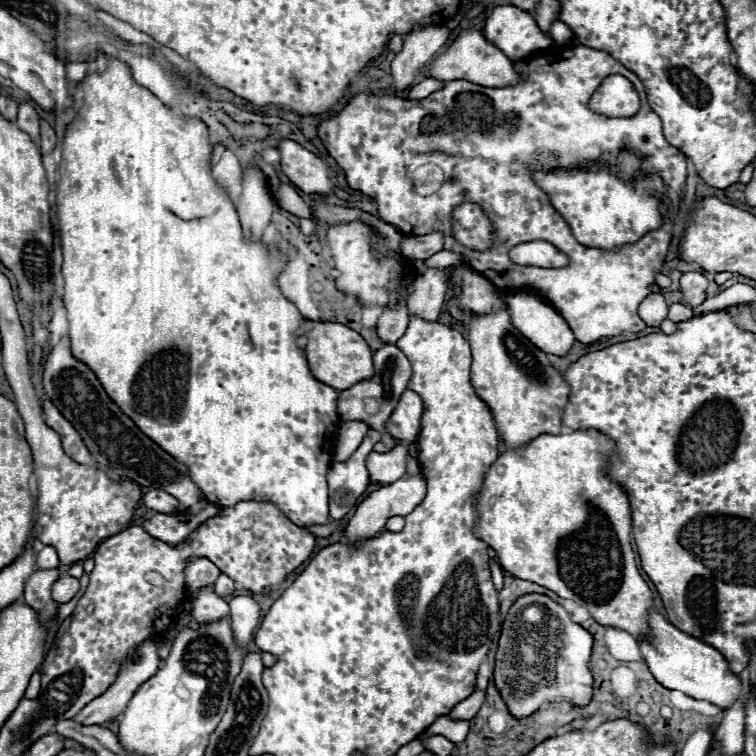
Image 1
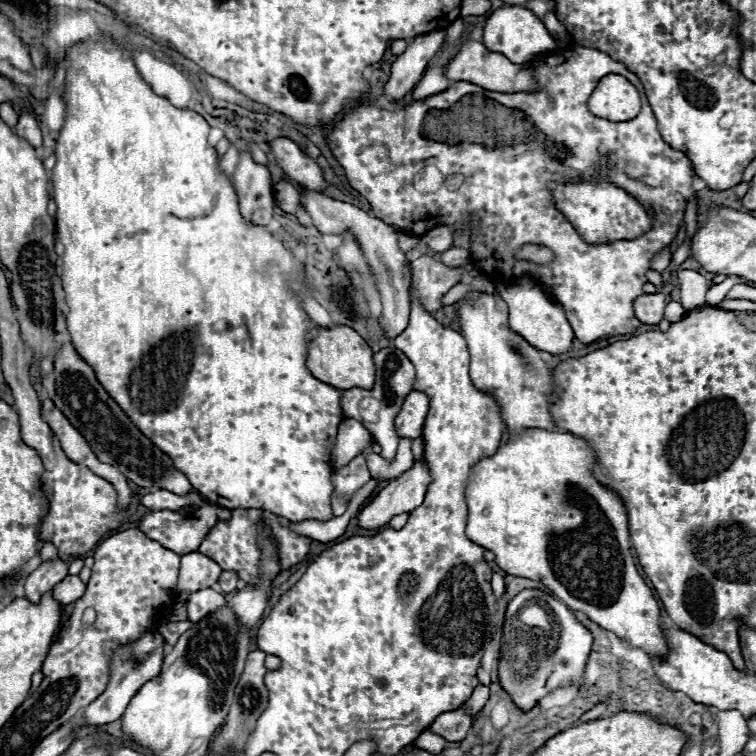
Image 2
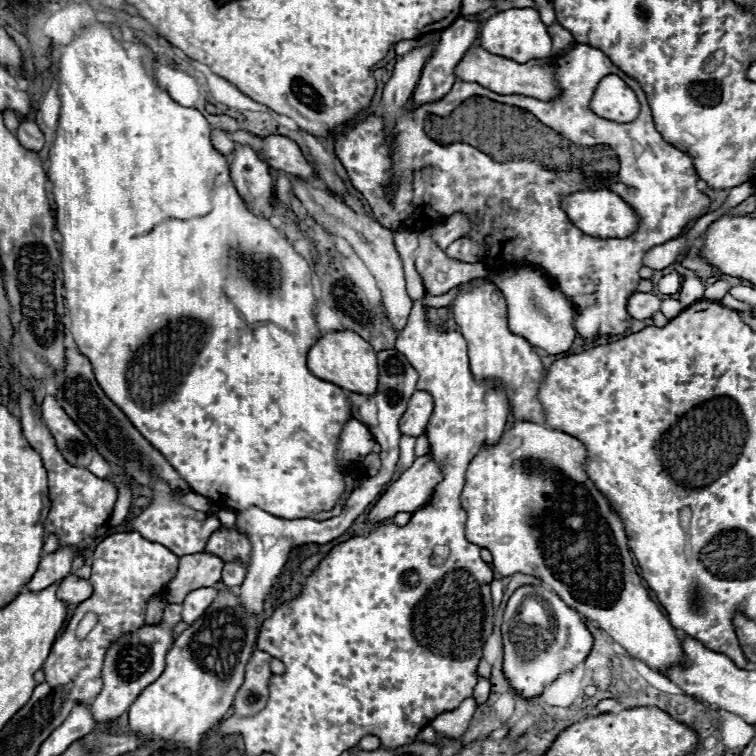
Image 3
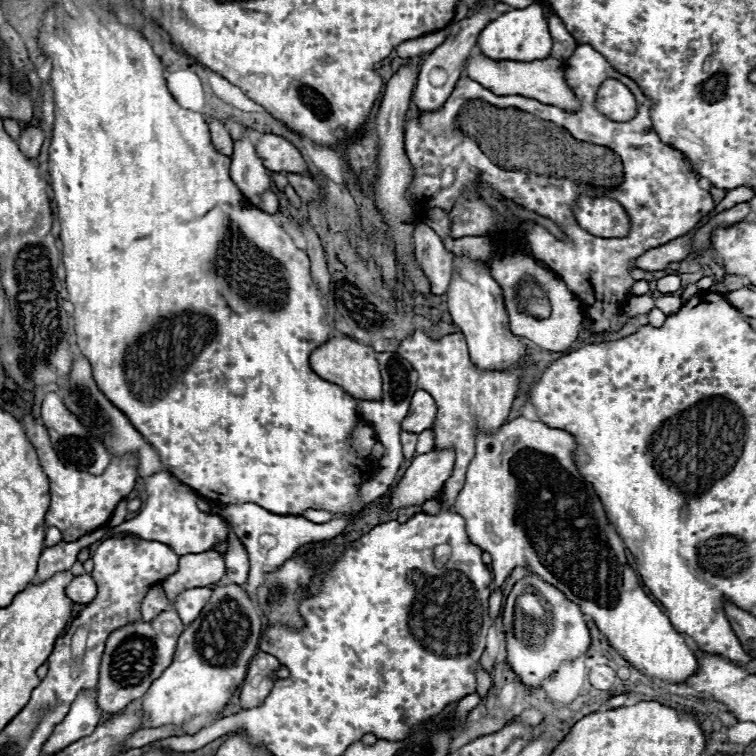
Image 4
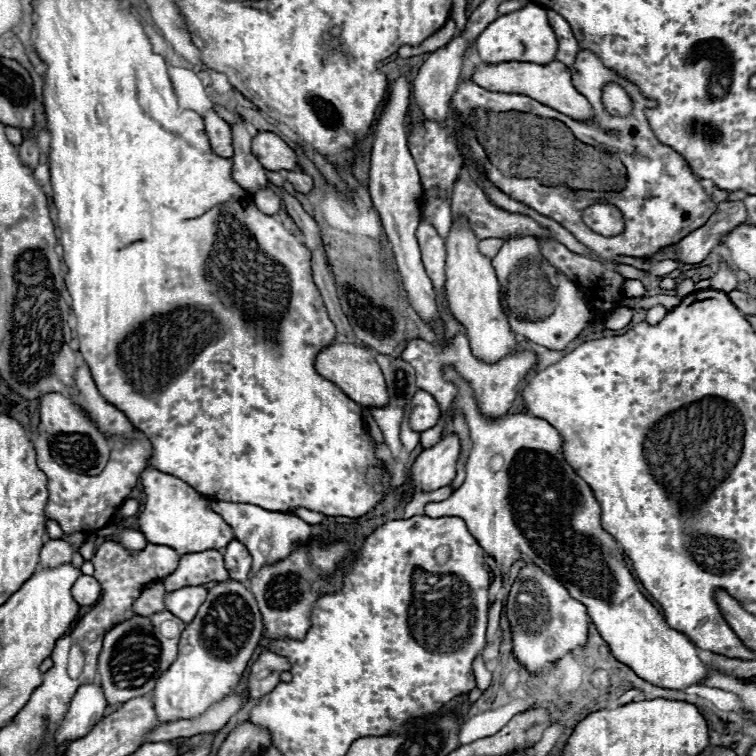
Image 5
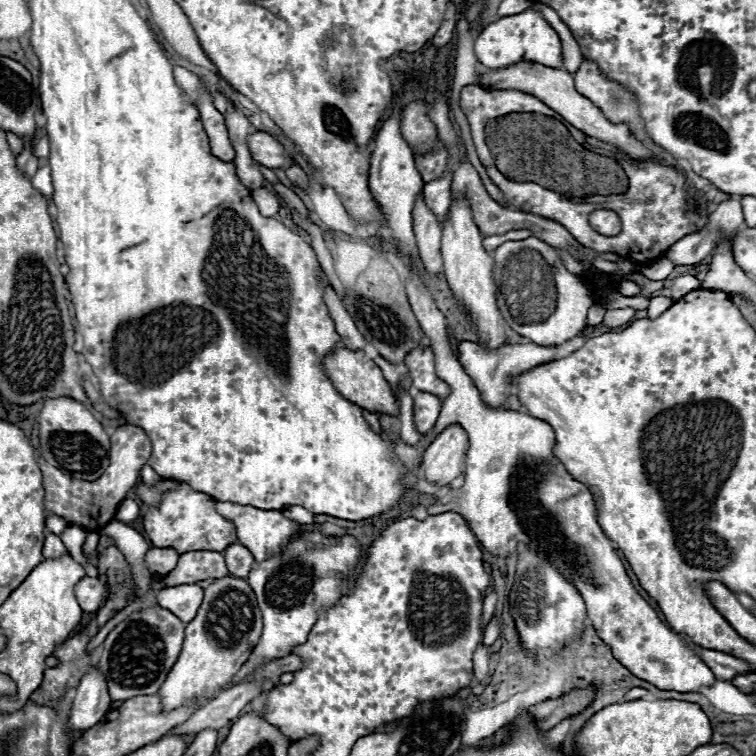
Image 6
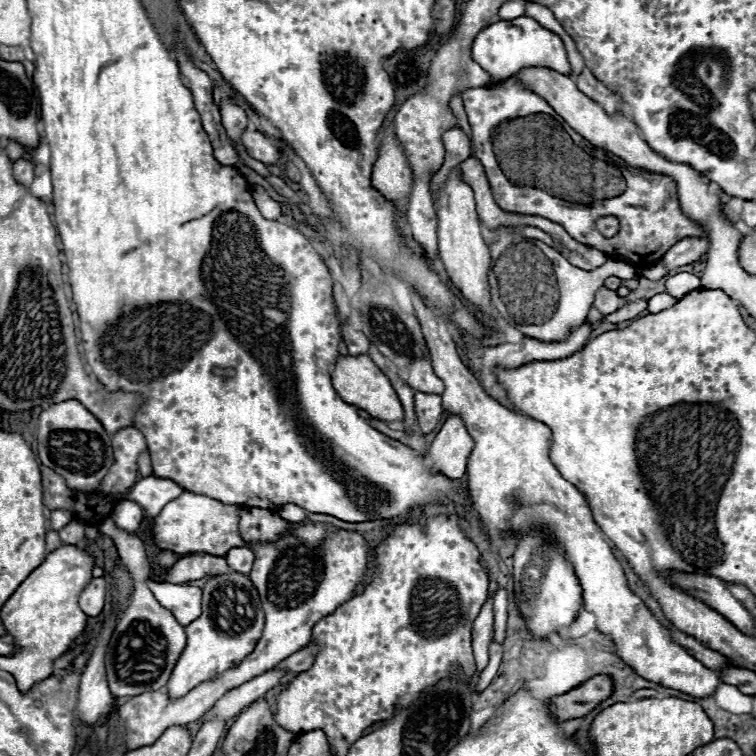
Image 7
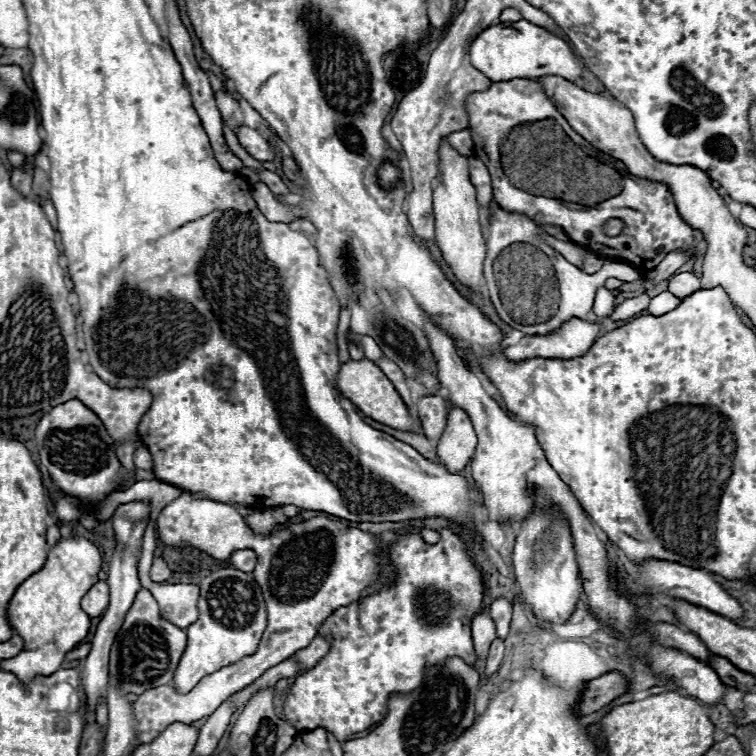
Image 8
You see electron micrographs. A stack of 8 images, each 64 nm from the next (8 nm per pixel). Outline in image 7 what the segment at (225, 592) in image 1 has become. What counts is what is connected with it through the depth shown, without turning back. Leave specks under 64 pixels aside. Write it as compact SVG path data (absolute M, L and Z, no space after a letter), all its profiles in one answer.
M232 548L226 554L226 562L232 570L236 572L244 572L248 574L252 570L252 562L254 562L254 552L250 548Z

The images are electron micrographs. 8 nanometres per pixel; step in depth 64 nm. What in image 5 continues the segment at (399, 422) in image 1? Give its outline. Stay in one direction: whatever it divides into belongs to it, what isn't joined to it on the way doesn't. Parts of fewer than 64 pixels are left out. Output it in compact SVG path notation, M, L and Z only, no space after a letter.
M418 390L410 402L410 428L416 432L424 432L436 424L440 418L440 408L438 402L434 400L432 394Z

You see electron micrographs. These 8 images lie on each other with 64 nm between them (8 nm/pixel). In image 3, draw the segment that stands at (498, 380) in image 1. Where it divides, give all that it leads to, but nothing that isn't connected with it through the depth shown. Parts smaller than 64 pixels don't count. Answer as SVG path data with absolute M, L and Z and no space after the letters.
M482 280L476 286L470 286L468 290L458 290L450 308L456 324L460 326L460 332L468 342L470 368L476 380L486 380L486 378L500 380L508 388L508 398L514 418L544 424L544 412L536 398L538 386L544 380L542 362L528 340L508 330L506 300L502 292L496 288L496 284Z

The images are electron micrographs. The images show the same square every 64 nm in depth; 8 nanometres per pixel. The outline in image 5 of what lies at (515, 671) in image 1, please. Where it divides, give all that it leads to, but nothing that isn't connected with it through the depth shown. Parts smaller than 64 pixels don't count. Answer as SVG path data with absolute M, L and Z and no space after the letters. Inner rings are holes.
M526 560L524 568L520 570L520 574L510 590L510 596L506 602L506 616L508 616L510 628L512 628L514 654L516 654L518 662L524 664L530 672L540 672L546 662L556 662L564 654L586 644L588 614L586 614L584 604L574 600L562 582L558 582L556 578L546 574L532 560ZM520 592L532 594L534 600L538 602L538 608L518 604L516 596Z

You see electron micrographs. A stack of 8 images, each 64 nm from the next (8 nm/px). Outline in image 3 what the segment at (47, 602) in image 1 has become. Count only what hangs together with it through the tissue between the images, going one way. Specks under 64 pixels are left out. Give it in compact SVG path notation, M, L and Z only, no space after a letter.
M62 546L56 552L44 554L40 560L40 566L36 570L36 574L32 576L32 580L26 584L28 590L42 590L46 586L50 586L56 580L66 578L72 572L72 562L76 556L76 548L74 546Z

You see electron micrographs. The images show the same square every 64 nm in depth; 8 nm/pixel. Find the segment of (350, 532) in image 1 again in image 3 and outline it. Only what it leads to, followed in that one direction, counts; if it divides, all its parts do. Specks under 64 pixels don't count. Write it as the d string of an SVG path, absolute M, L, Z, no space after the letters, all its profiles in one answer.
M430 454L416 458L414 464L388 486L368 518L384 520L396 516L396 512L416 512L430 500L440 480L442 466Z

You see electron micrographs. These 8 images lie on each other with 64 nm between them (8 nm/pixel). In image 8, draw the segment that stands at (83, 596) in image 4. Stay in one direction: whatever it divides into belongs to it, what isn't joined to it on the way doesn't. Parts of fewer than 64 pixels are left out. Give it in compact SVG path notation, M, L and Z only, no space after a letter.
M96 582L88 594L82 598L82 610L96 618L100 614L104 614L104 610L108 608L108 602L110 602L110 594L108 594L108 584L106 582Z

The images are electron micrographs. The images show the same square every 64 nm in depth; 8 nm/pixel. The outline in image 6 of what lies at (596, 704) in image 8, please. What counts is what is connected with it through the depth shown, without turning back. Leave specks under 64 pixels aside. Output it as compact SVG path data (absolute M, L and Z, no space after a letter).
M586 686L586 688L580 688L580 690L570 690L564 696L550 698L546 702L530 706L528 710L538 720L540 730L550 730L552 726L562 722L564 718L576 716L582 710L586 710L594 702L594 698L596 698L596 688Z

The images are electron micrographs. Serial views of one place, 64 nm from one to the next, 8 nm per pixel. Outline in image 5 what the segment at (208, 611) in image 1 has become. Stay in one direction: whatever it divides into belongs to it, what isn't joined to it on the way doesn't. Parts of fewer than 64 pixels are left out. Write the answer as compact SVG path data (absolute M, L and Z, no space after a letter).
M184 586L180 590L168 592L164 596L164 606L168 612L178 616L182 622L192 622L198 606L206 600L206 588L204 586Z

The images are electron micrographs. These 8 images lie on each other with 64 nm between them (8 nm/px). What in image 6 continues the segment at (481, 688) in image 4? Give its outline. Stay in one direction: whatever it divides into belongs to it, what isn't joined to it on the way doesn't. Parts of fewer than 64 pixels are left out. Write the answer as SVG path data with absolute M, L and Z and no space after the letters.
M478 644L474 652L474 676L478 682L484 682L488 678L488 650L484 644Z

